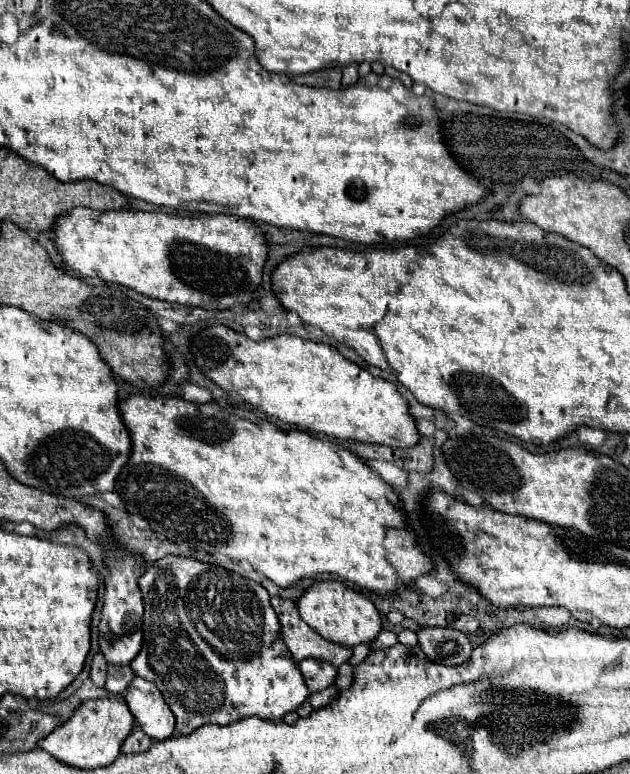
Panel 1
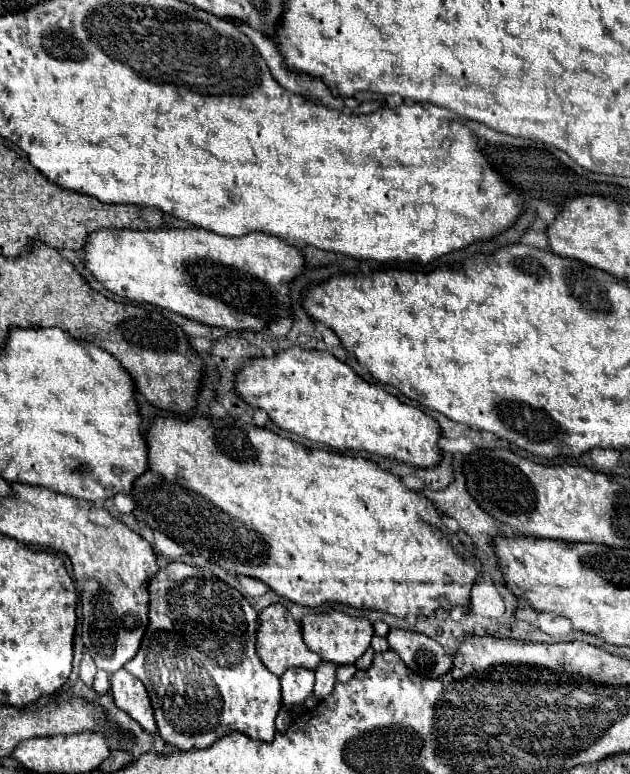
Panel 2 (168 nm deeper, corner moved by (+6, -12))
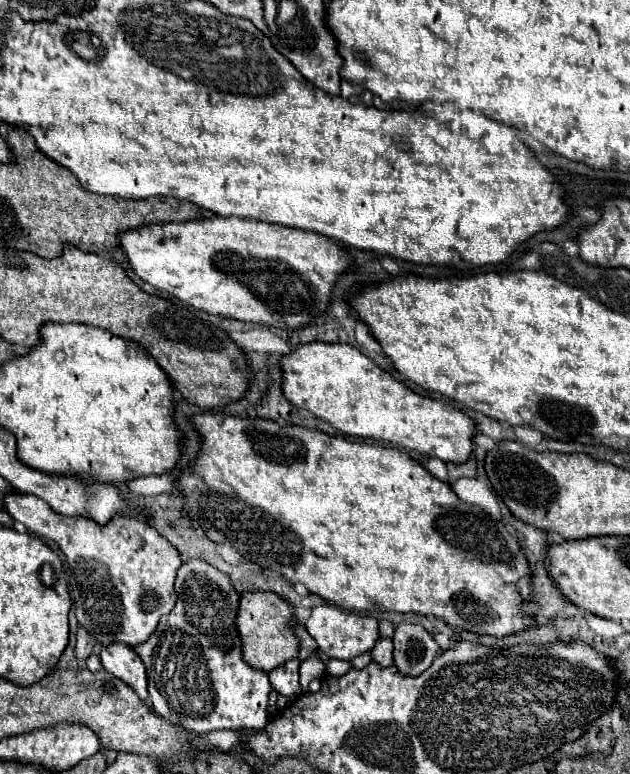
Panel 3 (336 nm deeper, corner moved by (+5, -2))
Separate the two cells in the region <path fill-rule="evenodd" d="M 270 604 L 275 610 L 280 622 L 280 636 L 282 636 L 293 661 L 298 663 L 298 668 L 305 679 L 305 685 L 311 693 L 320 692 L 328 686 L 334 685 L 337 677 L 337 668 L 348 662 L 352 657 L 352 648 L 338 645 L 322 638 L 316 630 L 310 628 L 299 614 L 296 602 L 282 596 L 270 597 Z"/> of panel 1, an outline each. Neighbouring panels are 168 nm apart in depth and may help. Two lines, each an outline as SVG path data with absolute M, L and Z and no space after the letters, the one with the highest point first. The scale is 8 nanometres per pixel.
M274 596L270 597L270 604L280 622L280 636L285 641L294 662L314 658L339 668L352 657L352 648L325 640L316 630L310 628L301 618L297 604L293 600Z
M306 658L298 663L298 668L305 679L305 685L311 693L320 692L328 686L334 685L337 668L329 662Z

